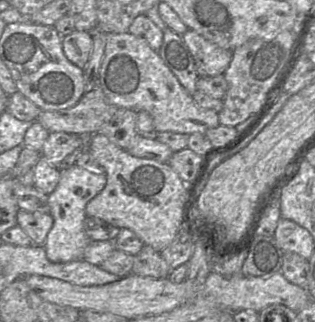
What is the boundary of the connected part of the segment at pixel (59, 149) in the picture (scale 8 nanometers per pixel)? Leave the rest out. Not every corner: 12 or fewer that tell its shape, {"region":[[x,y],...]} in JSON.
{"region":[[53,132],[41,149],[61,169],[73,151],[87,149],[88,136]]}

